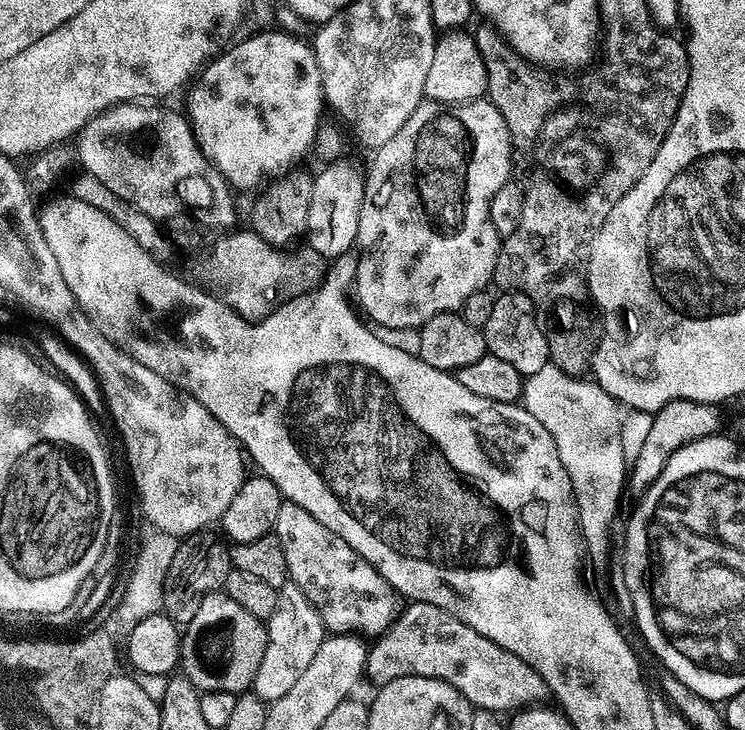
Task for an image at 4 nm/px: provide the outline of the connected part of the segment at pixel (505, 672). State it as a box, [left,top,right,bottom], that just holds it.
[366,602,550,714]

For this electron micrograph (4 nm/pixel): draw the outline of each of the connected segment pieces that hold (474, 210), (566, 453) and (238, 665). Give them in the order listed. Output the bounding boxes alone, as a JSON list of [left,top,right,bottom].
[[354,98,514,329],[522,362,626,598],[180,590,268,694]]

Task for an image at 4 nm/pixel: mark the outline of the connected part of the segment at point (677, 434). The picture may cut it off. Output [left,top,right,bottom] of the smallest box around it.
[630,400,721,490]

